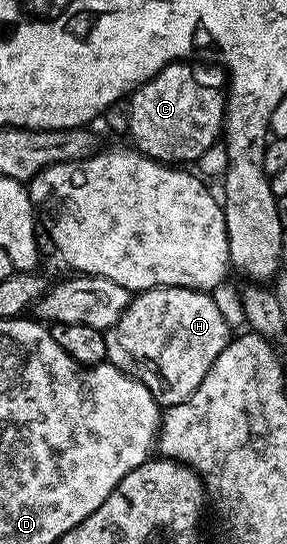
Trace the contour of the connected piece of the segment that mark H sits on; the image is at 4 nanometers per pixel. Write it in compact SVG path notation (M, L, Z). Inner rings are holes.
M165 286L136 293L128 306L131 312L125 310L121 318L104 331L111 344L119 344L119 340L123 340L123 344L131 344L131 340L139 340L139 336L143 336L143 328L147 328L147 324L155 324L155 316L159 316L159 324L175 324L175 320L167 320L167 312L175 312L175 304L179 304L179 368L127 368L124 372L127 376L135 372L135 379L146 385L163 408L187 401L232 339L232 329L210 293L202 289ZM139 324L143 324L143 328L139 328ZM157 379L162 380L164 386L157 386Z

